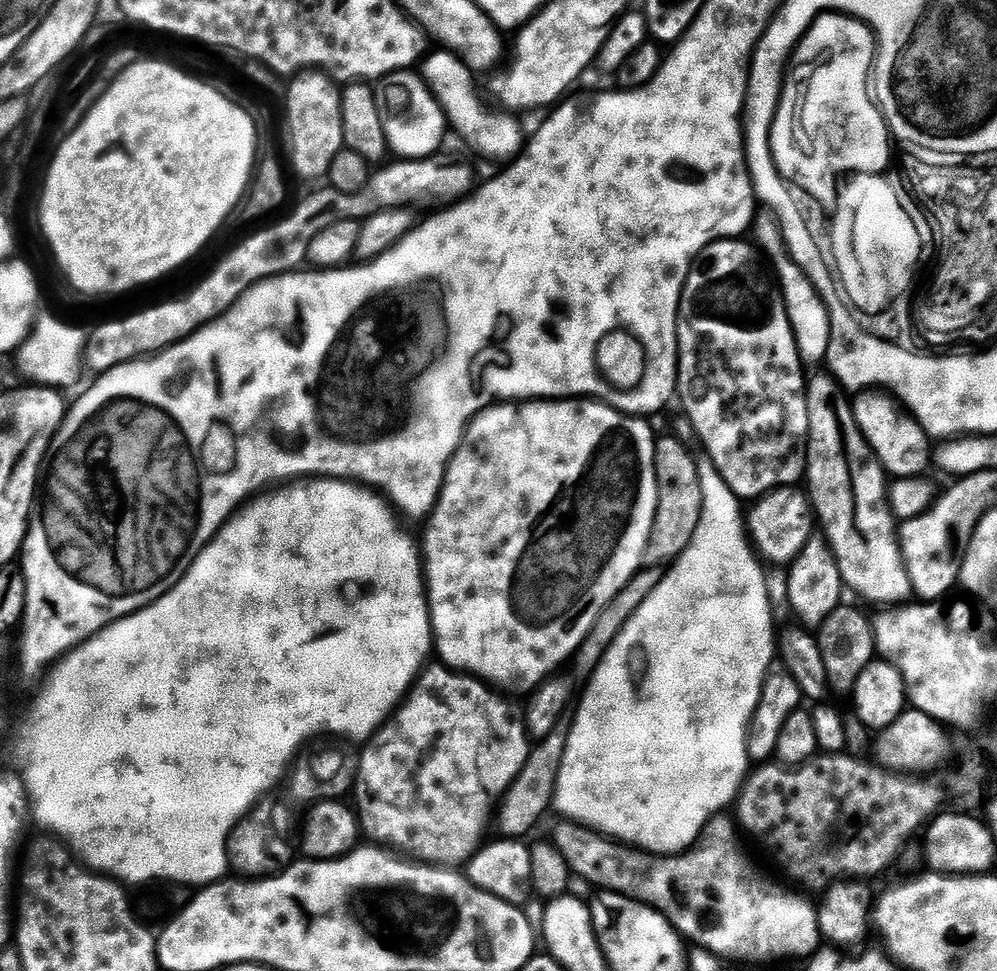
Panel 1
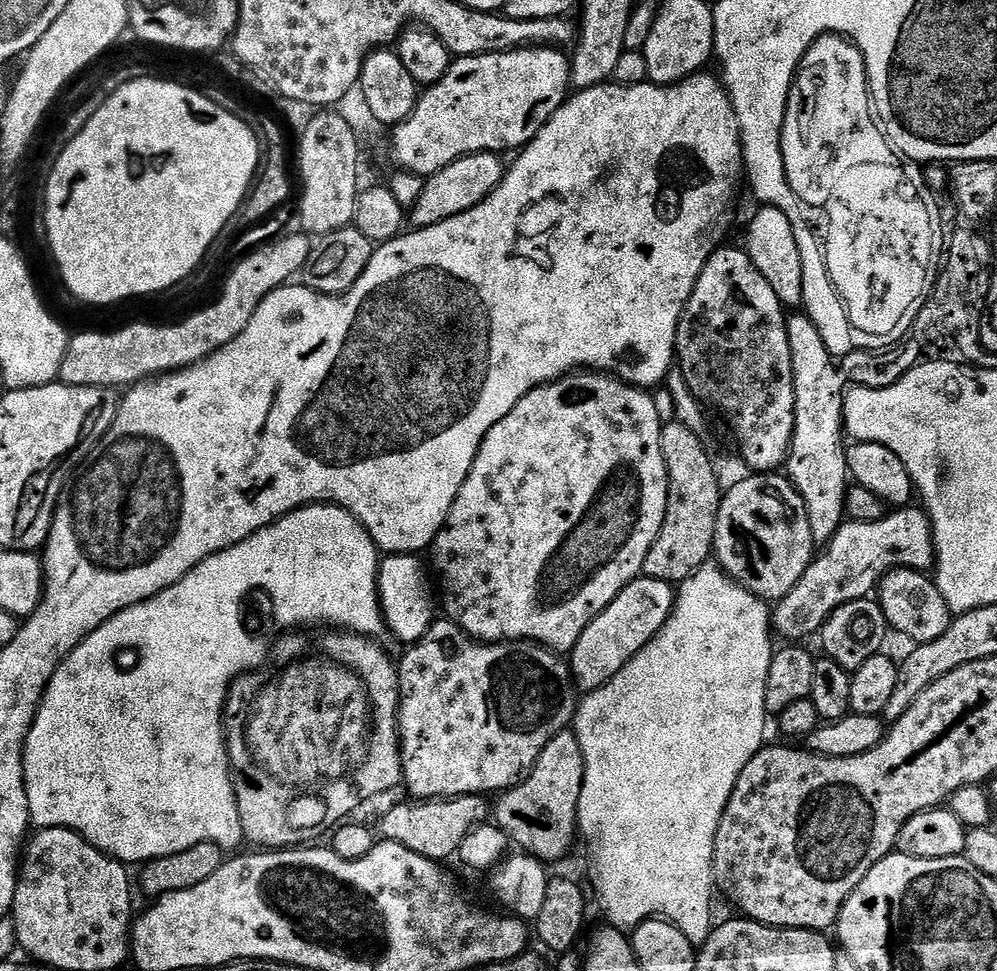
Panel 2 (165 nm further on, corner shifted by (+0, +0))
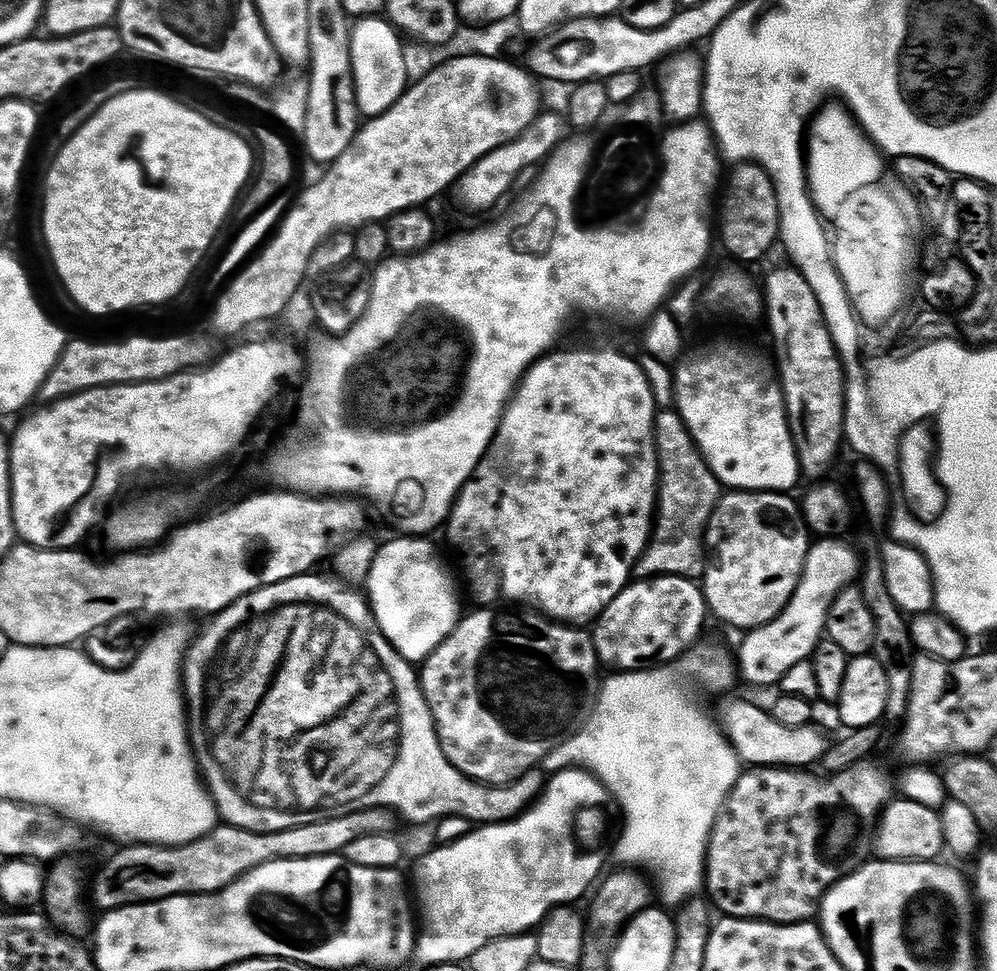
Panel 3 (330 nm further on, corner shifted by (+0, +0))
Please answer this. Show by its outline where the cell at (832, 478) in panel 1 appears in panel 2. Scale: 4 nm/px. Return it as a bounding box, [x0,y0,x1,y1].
[878,567,954,645]

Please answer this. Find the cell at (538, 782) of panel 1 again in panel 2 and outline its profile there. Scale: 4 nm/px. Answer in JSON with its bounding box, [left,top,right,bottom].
[378,796,490,862]

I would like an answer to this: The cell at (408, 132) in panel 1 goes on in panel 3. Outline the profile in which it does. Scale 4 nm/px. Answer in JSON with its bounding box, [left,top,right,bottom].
[352,19,410,118]

